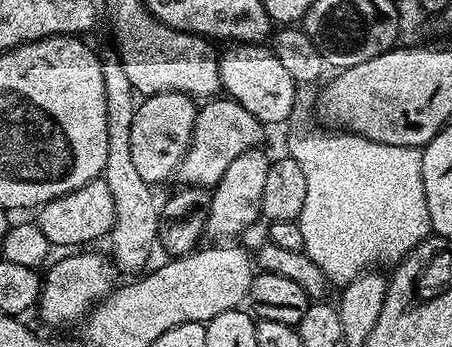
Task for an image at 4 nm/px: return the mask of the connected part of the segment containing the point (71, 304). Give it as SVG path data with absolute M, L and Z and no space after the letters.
M76 250L64 254L60 261L49 263L42 276L38 313L48 324L72 324L83 321L88 313L112 291L114 264L107 255L96 250Z

